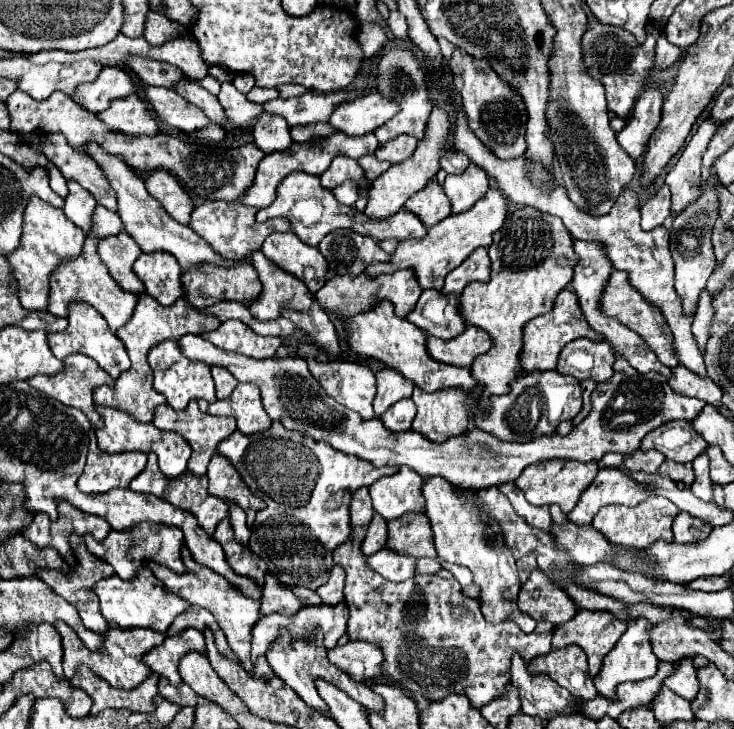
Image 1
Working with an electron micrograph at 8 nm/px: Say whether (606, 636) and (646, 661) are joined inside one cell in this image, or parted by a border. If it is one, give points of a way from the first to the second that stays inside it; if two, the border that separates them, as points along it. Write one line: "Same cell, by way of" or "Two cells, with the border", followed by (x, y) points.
Two cells, with the border (593, 678), (600, 672), (604, 657), (612, 652), (624, 631), (626, 631), (626, 621)

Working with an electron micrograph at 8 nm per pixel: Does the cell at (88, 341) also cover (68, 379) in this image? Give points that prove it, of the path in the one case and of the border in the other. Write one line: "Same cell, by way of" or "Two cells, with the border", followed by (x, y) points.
Two cells, with the border (64, 362), (70, 355), (75, 354), (91, 357), (115, 380)

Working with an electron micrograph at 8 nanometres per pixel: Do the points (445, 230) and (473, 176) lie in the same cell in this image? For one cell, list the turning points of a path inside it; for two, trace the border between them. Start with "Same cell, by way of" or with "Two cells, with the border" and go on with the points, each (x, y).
Two cells, with the border (451, 214), (465, 213), (466, 211), (472, 209), (472, 207), (487, 193), (487, 190), (489, 188)

